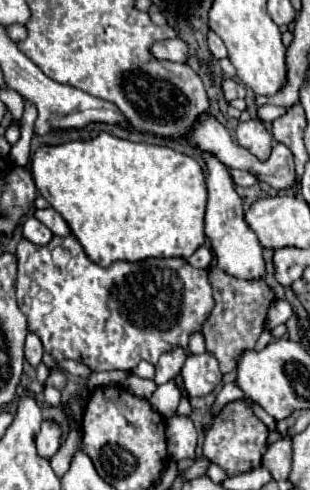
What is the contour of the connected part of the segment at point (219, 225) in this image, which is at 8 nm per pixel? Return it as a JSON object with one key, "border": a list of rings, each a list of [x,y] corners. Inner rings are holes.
{"border":[[[196,149],[206,167],[208,167],[208,175],[206,175],[206,183],[208,183],[208,205],[206,205],[206,237],[212,243],[212,251],[216,255],[216,265],[236,277],[244,277],[244,279],[260,279],[264,277],[264,259],[262,259],[262,247],[258,243],[256,233],[250,229],[250,225],[244,219],[244,205],[242,205],[242,197],[236,193],[230,169],[218,161],[216,155],[208,153],[208,151],[200,151]]]}

